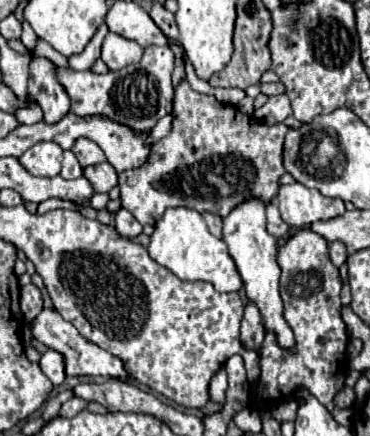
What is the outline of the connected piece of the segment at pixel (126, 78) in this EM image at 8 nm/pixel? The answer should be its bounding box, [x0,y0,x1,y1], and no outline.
[58,45,174,131]

